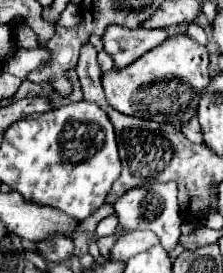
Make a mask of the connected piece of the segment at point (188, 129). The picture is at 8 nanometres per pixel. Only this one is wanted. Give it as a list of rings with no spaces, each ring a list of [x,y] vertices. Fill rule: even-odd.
[[[194,118],[192,124],[182,126],[182,134],[184,134],[190,142],[194,142],[194,144],[202,144],[202,142],[204,142],[204,136],[202,136],[202,130],[200,130],[200,124],[198,124],[196,118]]]

